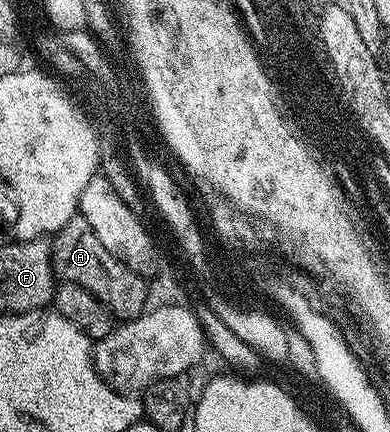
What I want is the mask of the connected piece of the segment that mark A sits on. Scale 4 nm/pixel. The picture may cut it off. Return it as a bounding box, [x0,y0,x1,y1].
[51,213,149,321]

